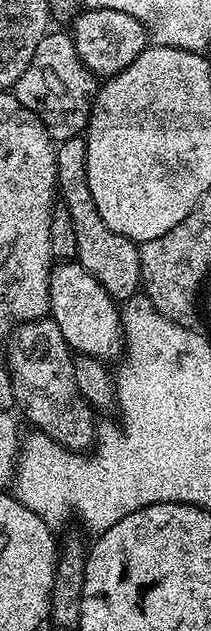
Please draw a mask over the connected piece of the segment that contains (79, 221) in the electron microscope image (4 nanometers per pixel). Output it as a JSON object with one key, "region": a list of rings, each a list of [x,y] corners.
{"region":[[[84,134],[67,137],[56,144],[55,173],[60,202],[67,213],[71,213],[71,221],[75,225],[76,262],[81,263],[83,269],[87,269],[87,273],[91,273],[91,277],[103,285],[103,289],[107,289],[112,299],[132,299],[141,287],[141,249],[133,240],[115,233],[115,229],[107,229],[107,221],[103,221],[103,217],[99,217],[99,209],[95,209],[95,201],[87,185],[87,145]]]}

